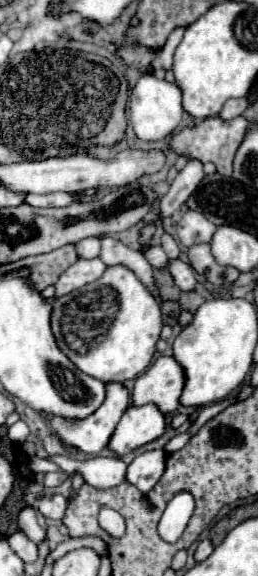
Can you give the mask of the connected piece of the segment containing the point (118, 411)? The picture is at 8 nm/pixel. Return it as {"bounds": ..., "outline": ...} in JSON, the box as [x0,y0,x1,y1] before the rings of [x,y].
{"bounds":[47,381,129,455],"outline":[[[109,381],[105,385],[107,385],[107,397],[105,397],[103,405],[95,413],[91,413],[91,417],[85,417],[83,421],[67,421],[67,417],[47,417],[49,425],[51,425],[51,433],[61,441],[61,445],[75,447],[89,455],[99,453],[107,445],[123,411],[129,407],[129,389],[123,383],[115,383],[115,381]]]}

